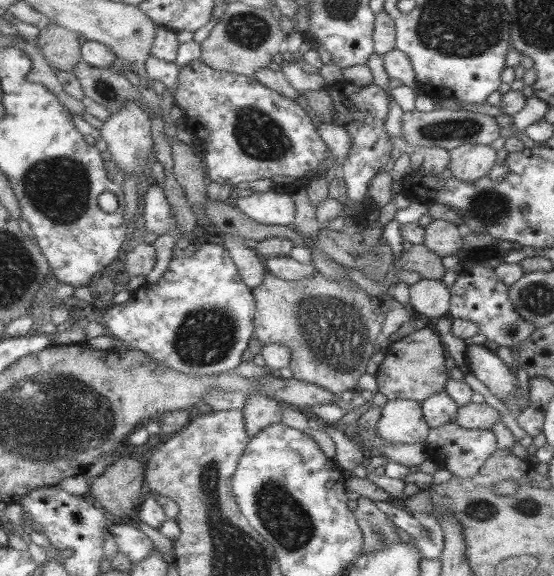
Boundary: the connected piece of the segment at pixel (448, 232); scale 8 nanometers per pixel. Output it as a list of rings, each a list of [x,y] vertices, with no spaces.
[[[431,220],[423,230],[423,244],[436,255],[455,255],[461,248],[462,232],[454,223]]]

